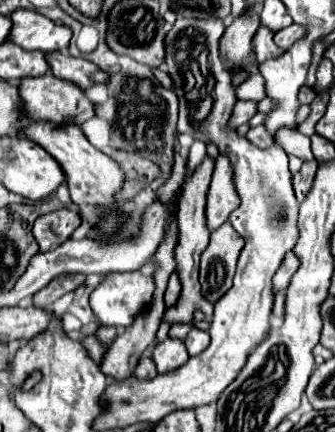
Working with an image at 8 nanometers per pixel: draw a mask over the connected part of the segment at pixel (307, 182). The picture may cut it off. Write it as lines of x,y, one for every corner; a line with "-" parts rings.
312,160
312,162
304,162
302,168
300,168
300,172
296,172
296,174
292,176
292,186
294,186
294,192
296,192
298,202
302,202
302,200
306,198
308,190
312,188
316,170
318,170
318,162

